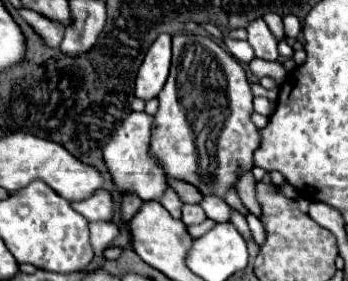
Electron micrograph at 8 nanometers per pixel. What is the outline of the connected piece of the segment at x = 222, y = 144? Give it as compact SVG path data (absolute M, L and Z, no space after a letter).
M175 35L173 37L173 61L171 61L171 73L169 73L169 79L163 87L163 91L157 95L159 99L159 109L153 117L153 129L151 129L151 145L149 145L149 153L151 157L155 157L155 161L161 165L161 169L165 171L167 177L173 177L173 179L181 179L181 181L187 181L191 185L195 185L199 189L199 193L203 197L209 197L209 195L215 195L219 199L225 199L225 193L229 187L235 187L237 181L239 181L239 173L241 171L247 171L247 169L253 169L253 153L255 149L259 149L261 145L261 135L259 135L259 129L253 125L251 121L251 113L253 113L253 95L251 95L251 87L249 87L249 81L247 81L247 73L243 69L243 65L227 51L223 51L215 41L207 39L207 37L201 37L201 35Z

